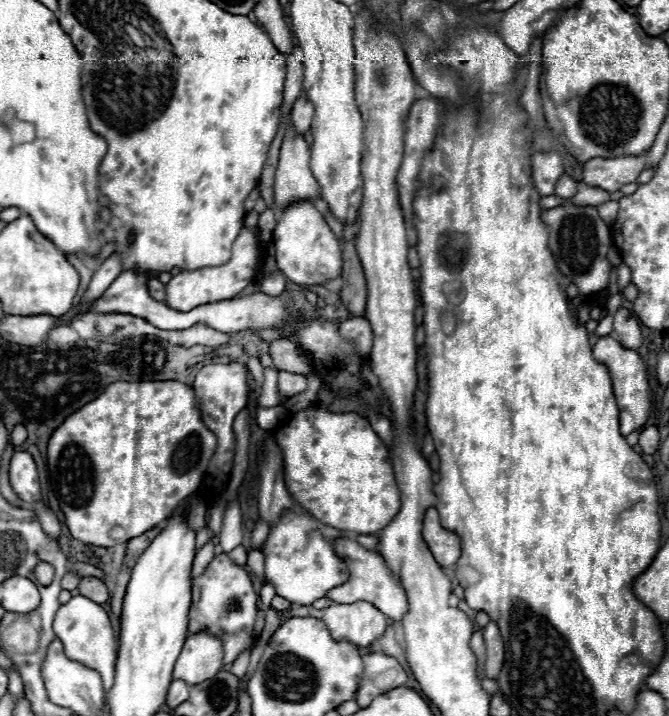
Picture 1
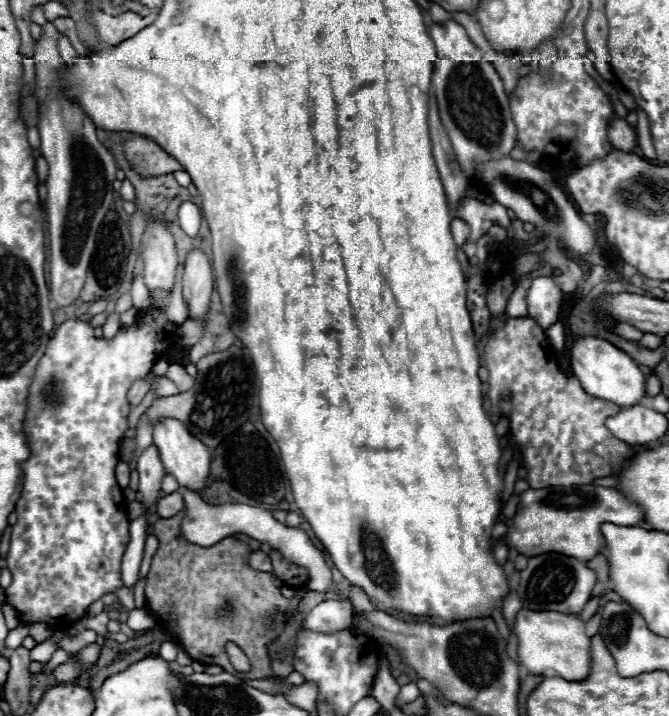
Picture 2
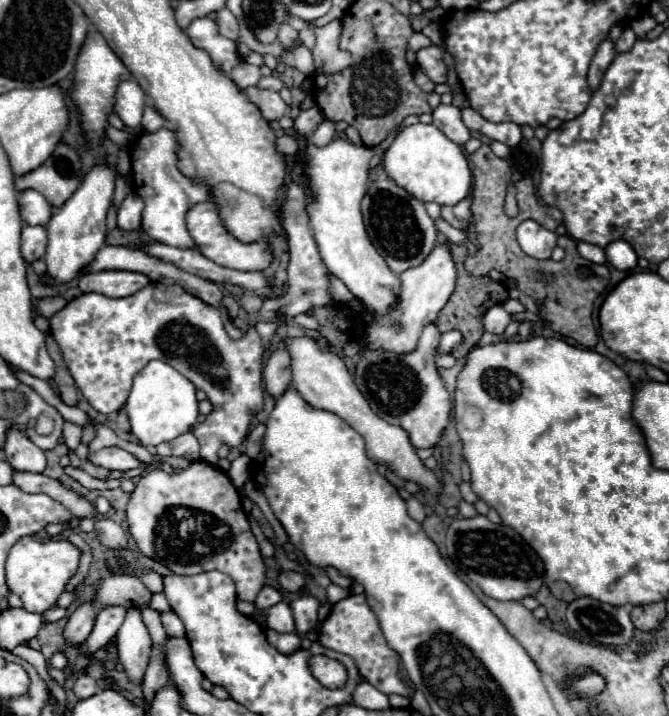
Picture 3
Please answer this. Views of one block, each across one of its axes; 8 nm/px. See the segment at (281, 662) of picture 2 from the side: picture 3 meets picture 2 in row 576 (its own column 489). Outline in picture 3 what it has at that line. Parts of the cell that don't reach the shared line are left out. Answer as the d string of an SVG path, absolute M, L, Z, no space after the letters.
M482 144L474 154L470 154L470 166L474 174L474 192L472 192L472 224L476 228L476 238L480 242L480 250L476 254L468 254L464 266L472 276L486 276L490 270L502 272L506 278L516 282L520 290L520 304L524 304L526 312L540 316L550 324L558 334L576 340L584 348L594 348L598 342L596 328L592 322L592 306L596 296L608 286L610 274L602 264L588 262L578 256L576 248L566 248L566 258L560 262L554 260L536 260L524 254L516 242L516 228L524 220L534 220L548 230L554 230L562 224L562 212L556 206L544 206L538 202L534 194L532 180L524 178L518 182L518 216L508 218L504 212L504 196L506 182L510 180L510 164L504 158L498 158L490 146Z

